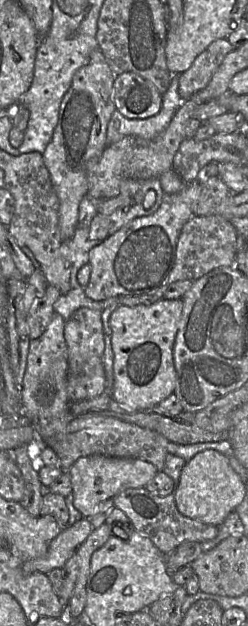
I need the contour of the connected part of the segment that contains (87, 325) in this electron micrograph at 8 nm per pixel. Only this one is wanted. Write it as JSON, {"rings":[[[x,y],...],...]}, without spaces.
{"rings":[[[82,307],[76,310],[65,325],[65,340],[68,346],[68,369],[72,373],[79,373],[83,368],[87,374],[88,398],[95,398],[106,388],[106,375],[103,364],[105,350],[105,332],[102,323],[101,310]]]}

